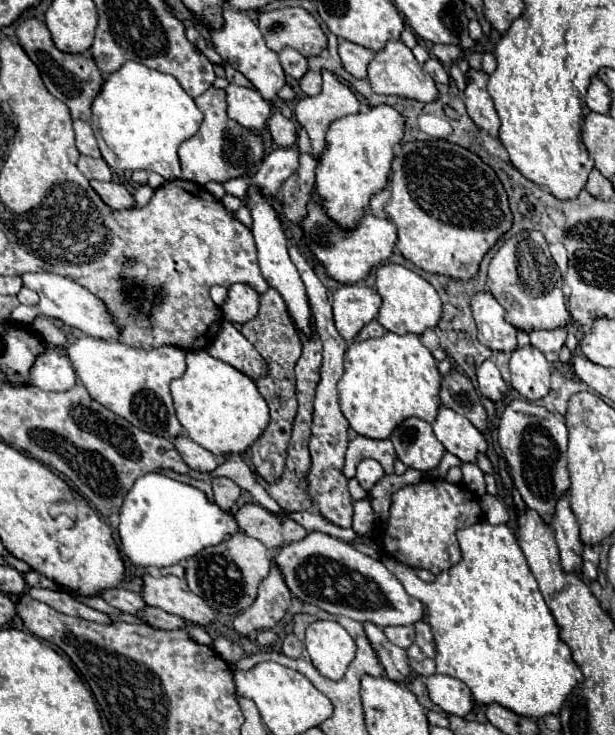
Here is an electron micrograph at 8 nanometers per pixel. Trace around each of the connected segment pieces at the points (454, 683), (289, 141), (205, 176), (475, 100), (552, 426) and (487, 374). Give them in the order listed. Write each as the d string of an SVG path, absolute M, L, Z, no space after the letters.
M432 674L424 678L424 684L428 688L430 700L436 706L440 706L446 714L466 716L474 706L468 686L460 682L458 678L444 676L444 674Z
M274 112L268 120L268 130L272 134L272 140L282 146L282 148L290 148L296 144L298 140L298 130L296 130L296 122L284 118L280 112Z
M210 86L204 94L194 98L194 102L198 110L204 114L204 120L198 134L182 142L178 148L178 158L182 164L182 178L204 186L210 180L226 182L232 178L242 178L250 170L254 170L254 166L262 160L262 152L264 152L262 138L256 132L246 130L238 122L228 118L226 92Z
M470 70L470 84L466 86L466 110L472 122L484 130L488 136L498 138L500 130L500 118L496 116L496 108L492 104L492 98L486 90L488 74Z
M512 400L500 418L500 448L510 466L514 486L522 494L526 508L536 510L542 518L552 516L556 502L570 490L566 468L568 430L566 424L542 406L528 400Z
M486 360L478 372L476 372L476 378L478 378L478 390L484 398L492 400L492 402L498 402L504 398L504 394L508 392L508 386L506 382L502 380L496 364L492 360Z

